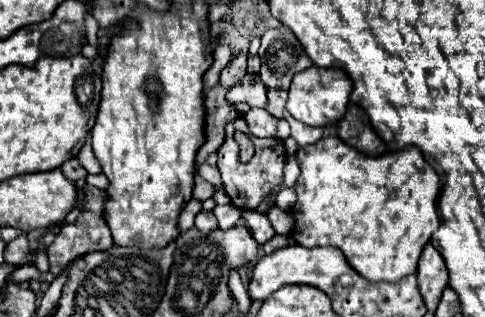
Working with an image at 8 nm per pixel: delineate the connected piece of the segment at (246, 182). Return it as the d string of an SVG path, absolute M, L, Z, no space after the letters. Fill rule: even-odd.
M236 120L228 126L226 130L226 142L222 144L222 148L218 150L218 168L222 172L222 184L226 194L230 196L232 204L242 208L242 210L256 210L258 204L276 188L282 184L282 168L286 162L286 150L284 150L284 142L280 138L256 138L248 132L248 126L244 120ZM232 132L244 132L250 136L250 140L256 146L256 154L252 156L252 160L248 164L242 164L238 160L238 144L232 138Z

